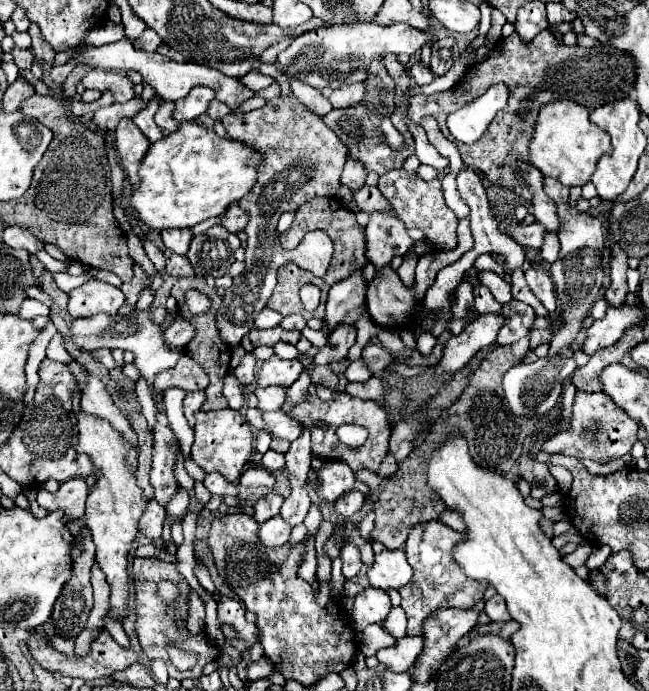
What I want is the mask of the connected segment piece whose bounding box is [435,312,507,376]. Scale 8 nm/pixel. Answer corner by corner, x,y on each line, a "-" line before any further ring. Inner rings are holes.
503,312
499,314
483,314
473,324
467,324
467,328
459,336
451,336
451,340
443,346
443,358
435,366
437,376
449,376
463,368
481,348
495,344
499,328
505,324
507,316

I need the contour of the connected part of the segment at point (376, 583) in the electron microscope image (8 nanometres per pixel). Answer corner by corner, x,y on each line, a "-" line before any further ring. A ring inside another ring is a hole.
383,550
375,556
375,564
369,568
367,576
373,588
399,590
411,580
413,570
407,562
405,550

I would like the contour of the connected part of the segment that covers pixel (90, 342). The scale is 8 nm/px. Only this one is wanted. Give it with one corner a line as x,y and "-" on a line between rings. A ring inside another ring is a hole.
135,310
127,316
109,316
109,314
97,314
91,318
77,318
71,326
71,338
69,342
73,342
75,346
83,348
83,350
95,350
95,348
121,348
121,350
131,350
135,354
135,366
139,368
139,372
147,378
151,394
155,403
160,402
160,397
155,394
152,384
153,376
161,370
165,370
167,366
174,367
177,360
183,354
183,348
171,348
167,346
165,338
165,328
155,324
151,320
151,312
145,310
-
95,326
95,330
91,330

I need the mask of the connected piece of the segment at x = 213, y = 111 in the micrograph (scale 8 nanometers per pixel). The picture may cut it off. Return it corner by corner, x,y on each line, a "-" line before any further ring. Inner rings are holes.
217,98
211,102
211,106
209,106
209,110
207,110
207,114
213,118
213,120
217,120
217,118
223,118
225,114
231,114
231,110
223,104
223,102
219,102

